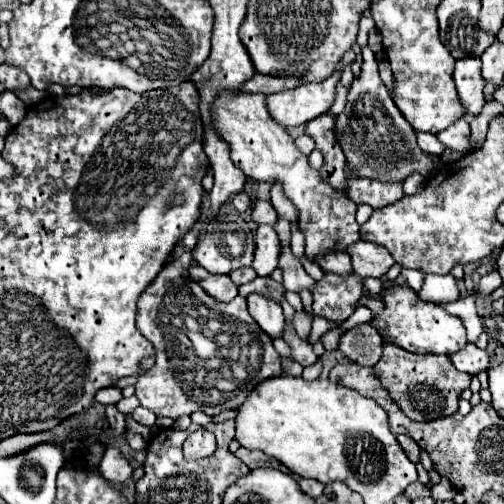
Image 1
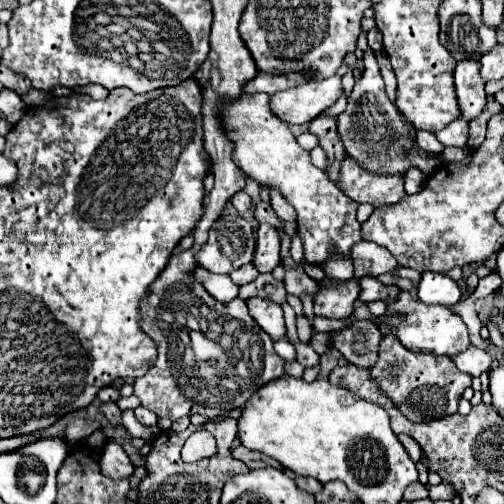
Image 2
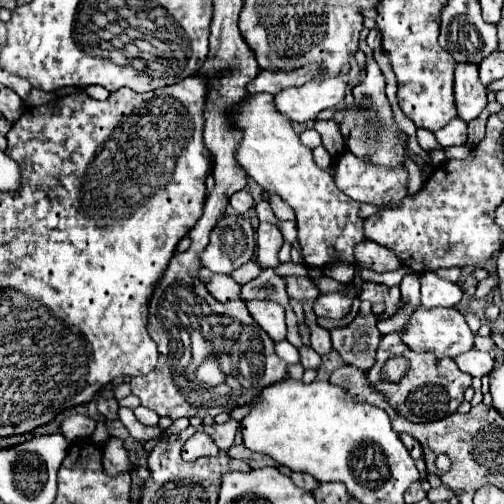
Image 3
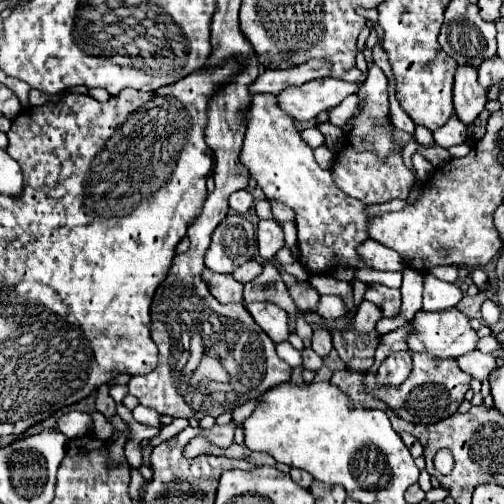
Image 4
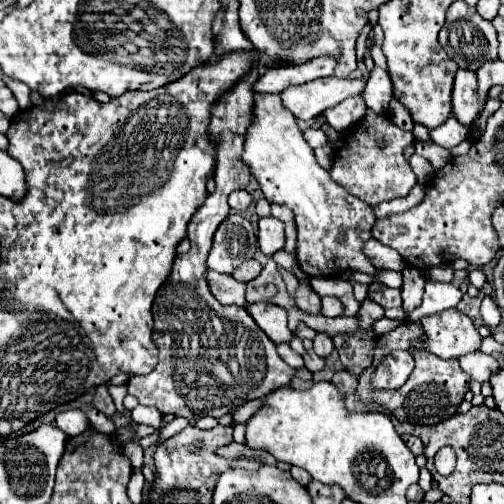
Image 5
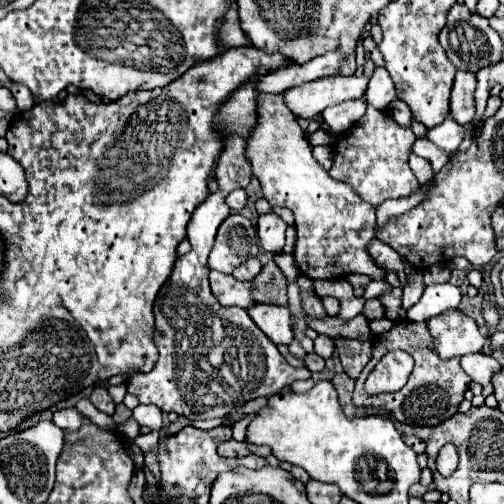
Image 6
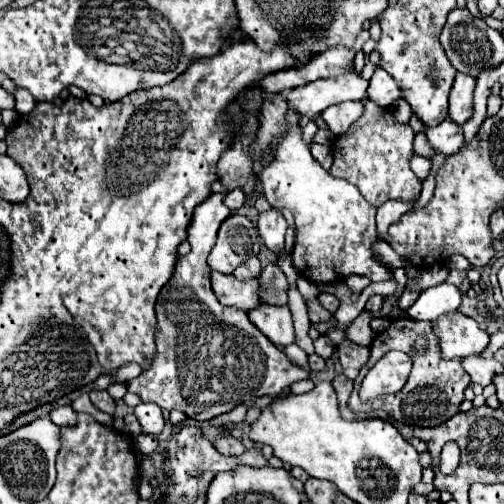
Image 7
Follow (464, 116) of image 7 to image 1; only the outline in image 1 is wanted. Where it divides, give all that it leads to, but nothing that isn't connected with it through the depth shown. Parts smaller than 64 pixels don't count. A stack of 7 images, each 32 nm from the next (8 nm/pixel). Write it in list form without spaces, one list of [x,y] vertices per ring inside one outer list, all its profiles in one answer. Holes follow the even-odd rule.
[[[466,56],[464,60],[456,60],[454,82],[468,116],[478,116],[486,102],[482,92],[486,82],[480,76],[480,68],[482,68],[482,62],[478,56]]]

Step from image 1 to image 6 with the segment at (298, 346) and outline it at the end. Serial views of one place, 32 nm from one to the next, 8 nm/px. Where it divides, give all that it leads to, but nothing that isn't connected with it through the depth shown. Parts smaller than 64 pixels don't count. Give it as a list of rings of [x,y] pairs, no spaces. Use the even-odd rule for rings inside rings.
[[[314,352],[306,354],[304,364],[306,364],[306,368],[308,368],[310,372],[320,372],[320,370],[324,370],[324,358],[320,358],[320,356],[314,354]]]

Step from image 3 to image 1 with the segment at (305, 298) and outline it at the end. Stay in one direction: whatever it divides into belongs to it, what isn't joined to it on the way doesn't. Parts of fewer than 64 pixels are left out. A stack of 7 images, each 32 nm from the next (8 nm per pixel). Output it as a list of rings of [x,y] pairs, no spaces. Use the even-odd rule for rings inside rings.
[[[282,244],[282,250],[280,250],[280,262],[278,262],[278,268],[282,270],[284,274],[284,288],[288,292],[300,292],[302,288],[312,288],[314,280],[306,274],[306,270],[302,268],[300,260],[292,254],[290,250],[290,244]]]

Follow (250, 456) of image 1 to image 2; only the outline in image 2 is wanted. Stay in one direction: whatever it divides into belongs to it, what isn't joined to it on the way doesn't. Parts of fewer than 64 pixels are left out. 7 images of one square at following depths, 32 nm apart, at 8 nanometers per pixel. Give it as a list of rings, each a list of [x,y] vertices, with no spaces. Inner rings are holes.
[[[238,446],[236,450],[232,450],[232,456],[236,456],[238,460],[242,460],[248,468],[264,468],[264,466],[274,466],[278,470],[284,470],[284,466],[280,462],[276,462],[274,458],[266,456],[266,454],[260,454],[260,452],[254,452],[254,450],[248,450],[244,446]]]

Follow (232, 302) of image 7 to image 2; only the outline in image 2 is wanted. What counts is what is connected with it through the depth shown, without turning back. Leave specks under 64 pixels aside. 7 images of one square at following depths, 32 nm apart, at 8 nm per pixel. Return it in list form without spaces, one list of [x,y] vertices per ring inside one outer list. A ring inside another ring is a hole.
[[[196,268],[194,278],[210,292],[210,296],[214,296],[220,302],[230,302],[238,296],[238,286],[232,284],[230,276],[222,276],[222,274],[212,274],[204,268]]]

